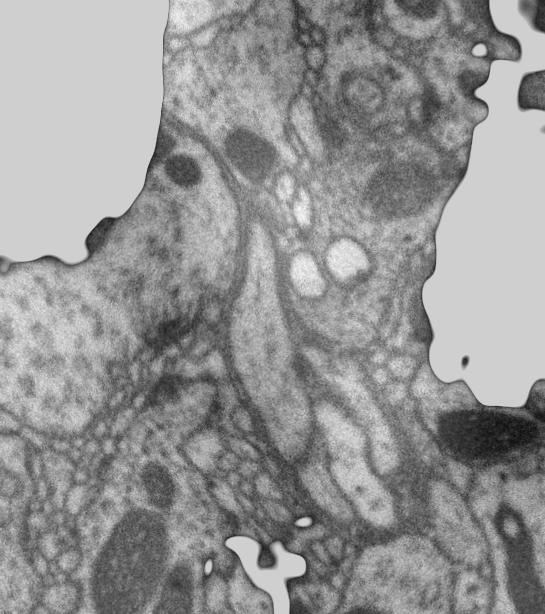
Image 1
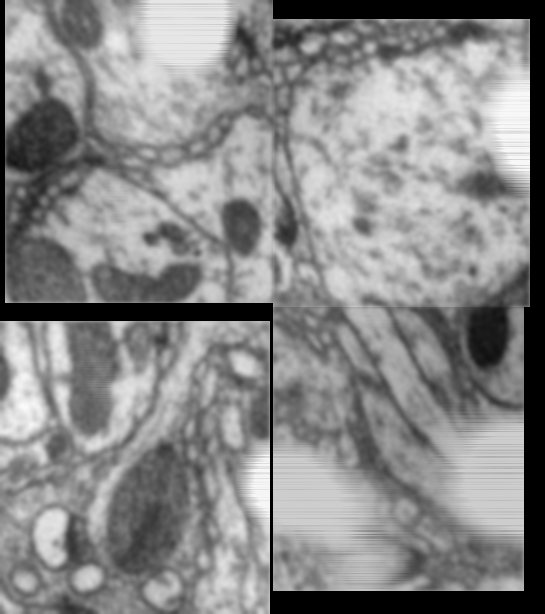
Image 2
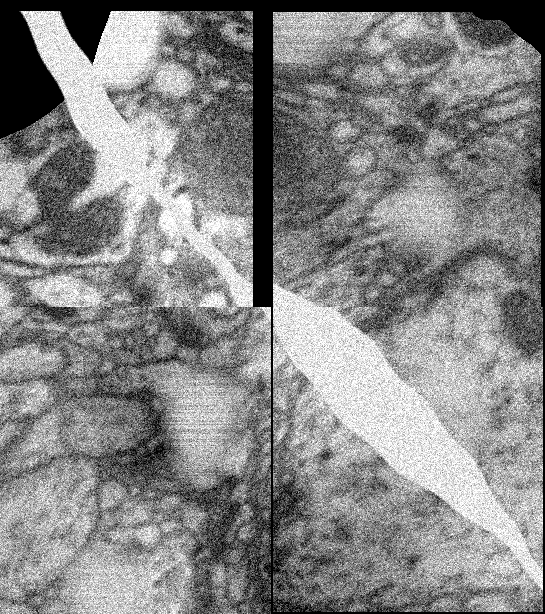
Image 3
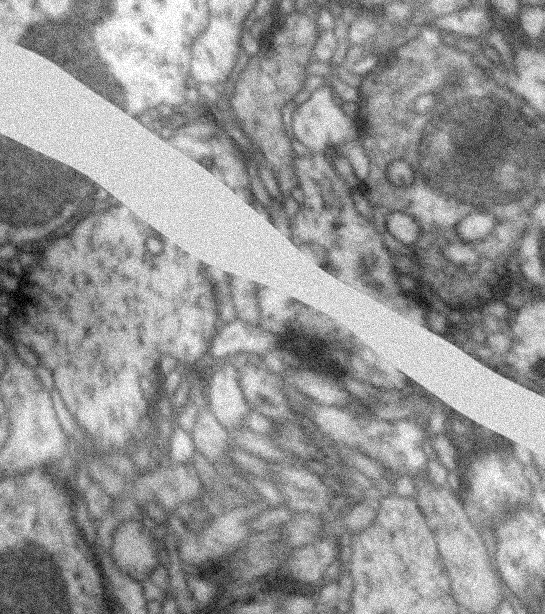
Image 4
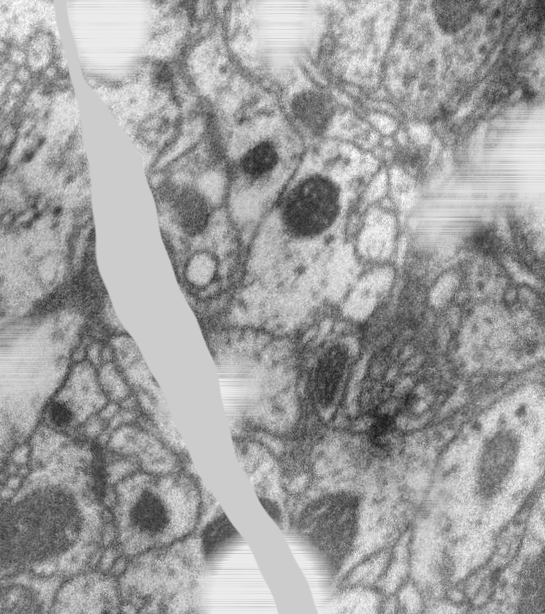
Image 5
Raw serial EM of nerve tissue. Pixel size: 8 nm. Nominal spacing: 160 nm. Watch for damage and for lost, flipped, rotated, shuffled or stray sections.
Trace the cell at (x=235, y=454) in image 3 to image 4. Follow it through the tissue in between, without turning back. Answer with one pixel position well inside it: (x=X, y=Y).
(x=225, y=401)

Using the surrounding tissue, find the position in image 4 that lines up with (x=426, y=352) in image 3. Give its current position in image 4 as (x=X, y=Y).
(x=185, y=276)

